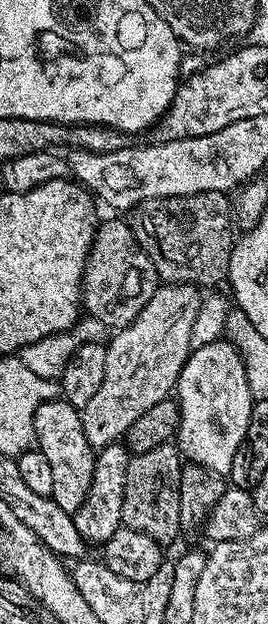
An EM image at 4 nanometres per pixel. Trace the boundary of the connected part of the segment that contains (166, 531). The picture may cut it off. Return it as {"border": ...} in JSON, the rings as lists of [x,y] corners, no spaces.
{"border":[[[176,442],[155,445],[148,453],[139,453],[130,458],[127,465],[127,485],[123,489],[124,526],[139,529],[139,533],[147,533],[147,537],[155,537],[155,541],[168,545],[183,528],[179,521],[179,485],[183,466],[183,456],[177,450]]]}

